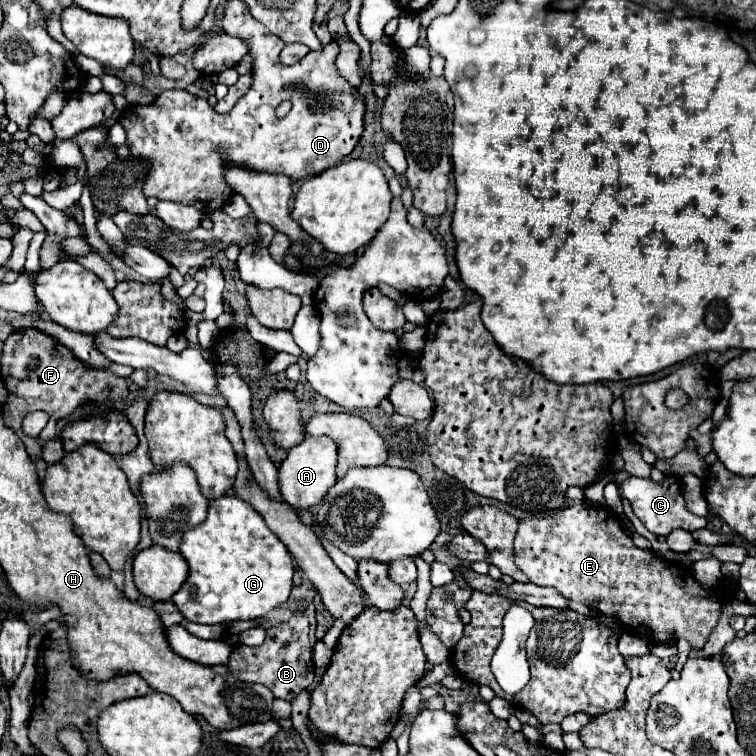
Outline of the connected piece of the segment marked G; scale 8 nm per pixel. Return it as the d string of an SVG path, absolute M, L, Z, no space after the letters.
M222 496L210 502L206 520L184 534L180 554L188 562L188 578L170 600L190 622L224 624L234 620L264 618L270 610L282 606L290 596L294 574L290 552L278 540L278 536L266 526L264 518L260 518L260 514L238 496Z

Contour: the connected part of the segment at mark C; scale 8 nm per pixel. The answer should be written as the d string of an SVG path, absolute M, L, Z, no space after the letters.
M628 476L618 484L618 494L620 494L620 498L626 498L630 502L636 518L646 526L648 532L652 532L656 536L668 536L676 528L692 532L692 530L704 528L708 524L706 518L700 518L688 510L686 500L682 496L682 484L676 476L666 476L662 482L652 482L650 478Z

